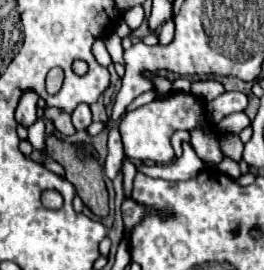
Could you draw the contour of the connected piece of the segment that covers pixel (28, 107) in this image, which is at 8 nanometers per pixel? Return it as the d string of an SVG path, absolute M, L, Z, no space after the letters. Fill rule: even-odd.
M30 88L24 90L20 96L20 102L16 106L16 120L24 126L30 126L36 120L36 102L38 102L38 94Z

